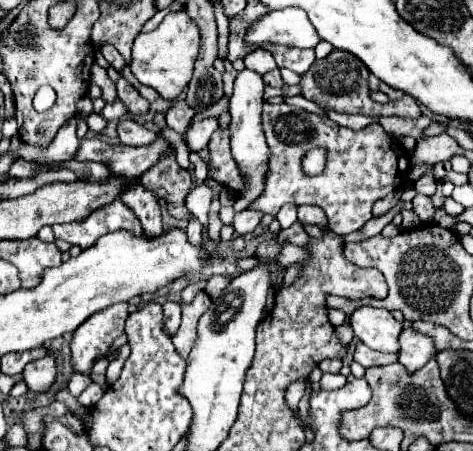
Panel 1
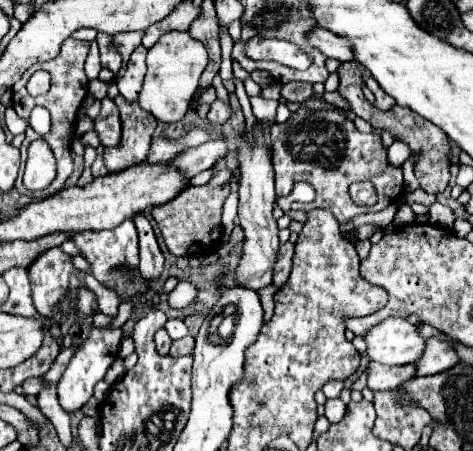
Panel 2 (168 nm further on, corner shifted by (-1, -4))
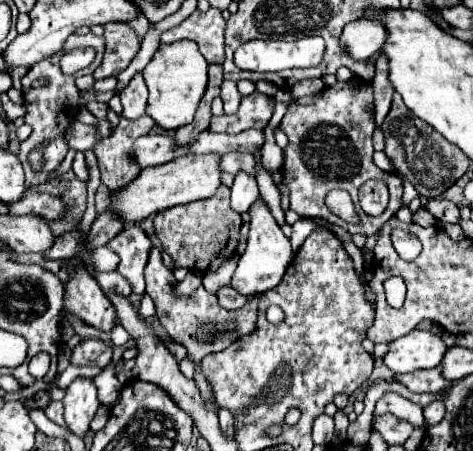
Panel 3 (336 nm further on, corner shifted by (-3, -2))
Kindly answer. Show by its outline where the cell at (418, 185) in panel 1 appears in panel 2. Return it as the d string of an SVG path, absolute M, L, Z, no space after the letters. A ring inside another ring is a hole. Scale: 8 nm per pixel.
M435 202L429 207L429 221L433 225L443 227L445 229L452 229L455 221L453 211L439 202Z

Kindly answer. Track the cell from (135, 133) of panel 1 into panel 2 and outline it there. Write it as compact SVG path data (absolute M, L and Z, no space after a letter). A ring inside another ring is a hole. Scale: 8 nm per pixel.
M105 97L101 103L103 107L101 107L101 115L95 119L95 131L99 133L101 143L105 147L109 145L117 147L117 143L121 143L121 119L117 105L109 97Z

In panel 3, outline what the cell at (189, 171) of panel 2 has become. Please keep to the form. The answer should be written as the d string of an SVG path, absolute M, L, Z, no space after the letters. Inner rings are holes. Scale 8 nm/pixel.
M227 153L227 155L223 155L221 167L223 167L223 171L233 173L233 175L237 175L239 171L245 171L251 177L257 175L255 157L251 153Z

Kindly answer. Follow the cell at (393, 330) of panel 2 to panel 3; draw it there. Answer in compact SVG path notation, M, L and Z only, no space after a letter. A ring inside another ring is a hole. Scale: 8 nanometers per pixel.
M413 329L405 337L389 343L389 353L385 355L385 365L395 373L413 373L419 369L439 367L447 345L439 335L431 331Z

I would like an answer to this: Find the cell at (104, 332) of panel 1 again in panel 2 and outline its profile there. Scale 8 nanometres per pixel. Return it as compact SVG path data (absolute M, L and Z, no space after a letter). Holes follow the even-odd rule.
M91 327L91 331L87 333L87 337L83 337L77 345L75 355L71 357L59 385L57 385L57 395L59 395L59 403L65 411L75 411L81 409L87 399L93 395L93 387L105 377L105 371L111 367L111 363L117 359L119 353L119 345L121 345L121 329L119 327Z

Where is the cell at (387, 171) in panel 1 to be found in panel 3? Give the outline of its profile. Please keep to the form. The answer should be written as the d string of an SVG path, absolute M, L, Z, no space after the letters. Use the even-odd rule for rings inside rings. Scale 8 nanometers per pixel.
M337 81L331 87L323 89L323 97L311 105L295 105L291 103L283 121L279 123L281 131L289 137L289 145L285 149L285 163L283 163L283 177L285 183L291 187L291 209L301 217L321 217L327 219L333 225L343 227L351 235L361 233L365 237L375 235L381 225L391 219L399 207L403 207L403 181L393 175L385 173L375 167L373 163L373 131L375 131L375 119L373 119L373 89L367 83L355 83L347 85ZM369 179L385 179L389 185L389 205L383 215L369 217L359 209L357 191L359 187ZM331 189L345 189L349 191L355 209L361 217L359 225L345 223L331 211L327 211L325 195Z

